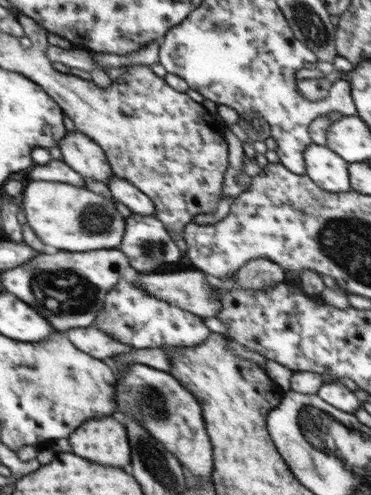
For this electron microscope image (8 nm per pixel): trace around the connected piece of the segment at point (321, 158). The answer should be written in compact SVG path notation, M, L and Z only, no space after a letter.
M310 145L305 152L305 165L308 167L305 174L322 189L332 193L346 193L352 189L349 162L328 145Z

